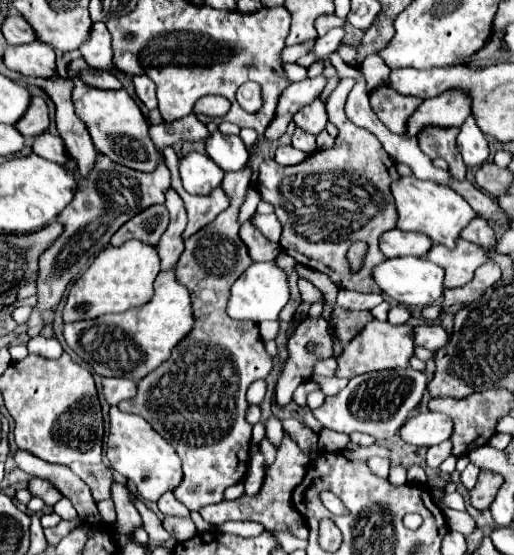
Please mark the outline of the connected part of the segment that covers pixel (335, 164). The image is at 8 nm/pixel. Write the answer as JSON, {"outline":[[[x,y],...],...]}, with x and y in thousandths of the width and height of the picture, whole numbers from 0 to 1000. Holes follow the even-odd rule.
{"outline":[[[687,141],[663,144],[656,166],[648,166],[636,184],[640,220],[648,220],[660,234],[652,263],[640,270],[617,270],[593,292],[562,303],[535,288],[508,292],[500,342],[512,360],[535,371],[535,386],[551,404],[543,440],[562,461],[589,479],[636,494],[660,519],[737,526],[737,515],[726,505],[726,483],[749,468],[737,450],[737,425],[772,407],[772,375],[761,332],[776,324],[776,314],[768,288],[745,270],[733,245],[675,216],[667,191],[687,155]],[[691,432],[718,440],[718,454],[698,490],[683,490],[675,472],[675,450]]]}

